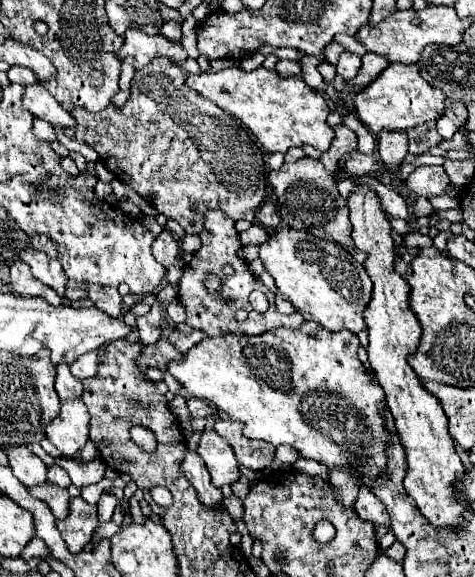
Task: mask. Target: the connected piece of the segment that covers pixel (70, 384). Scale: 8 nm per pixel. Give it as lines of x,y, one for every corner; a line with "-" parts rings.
61,364
57,366
57,376
55,376
55,392
59,394
61,400
71,400
71,398
81,398
83,384
71,376
69,366

